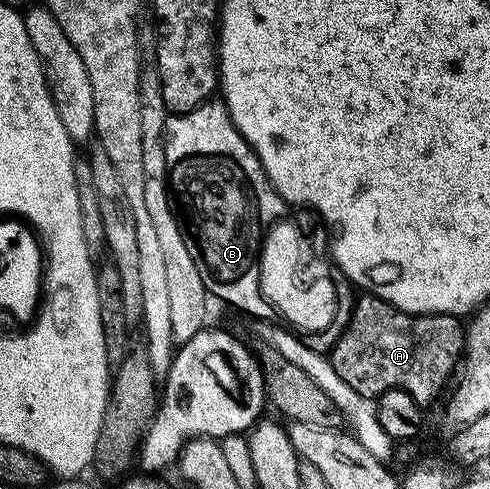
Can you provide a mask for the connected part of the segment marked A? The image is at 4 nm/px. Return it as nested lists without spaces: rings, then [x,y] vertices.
[[[361,293],[355,299],[349,323],[338,336],[330,351],[334,372],[362,397],[373,400],[388,390],[404,390],[414,401],[427,404],[440,394],[444,381],[457,369],[464,348],[461,319],[454,314],[411,314],[391,306],[375,294]]]

